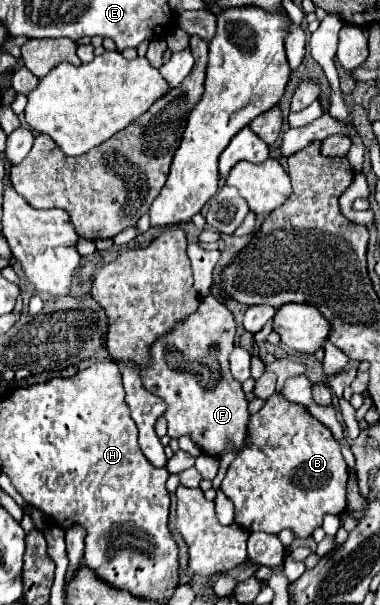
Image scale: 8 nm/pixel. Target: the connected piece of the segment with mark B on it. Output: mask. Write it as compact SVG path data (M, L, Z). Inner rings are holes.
M274 393L264 407L250 417L246 445L228 467L220 489L234 503L234 521L246 531L264 531L276 535L282 529L290 529L294 537L306 539L316 527L322 525L324 515L340 515L346 511L346 483L346 461L338 441L332 437L332 431L314 419L304 405L284 399L282 393Z

